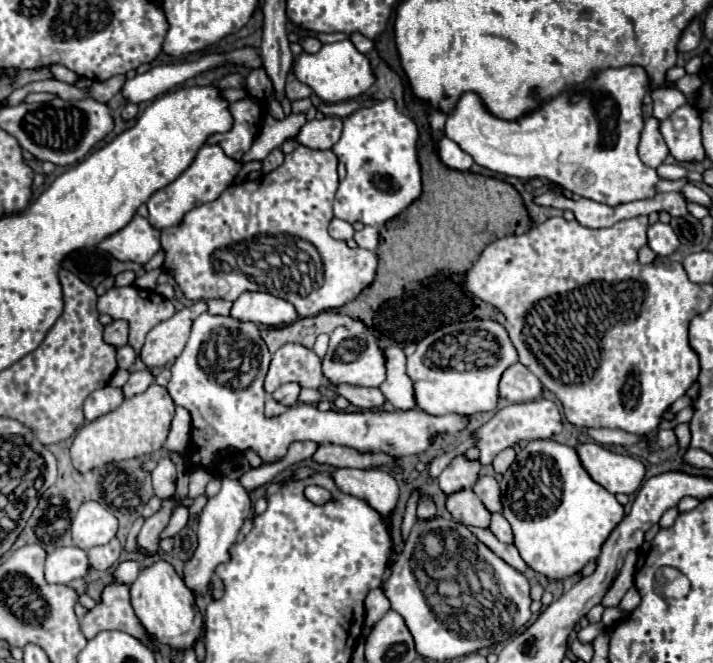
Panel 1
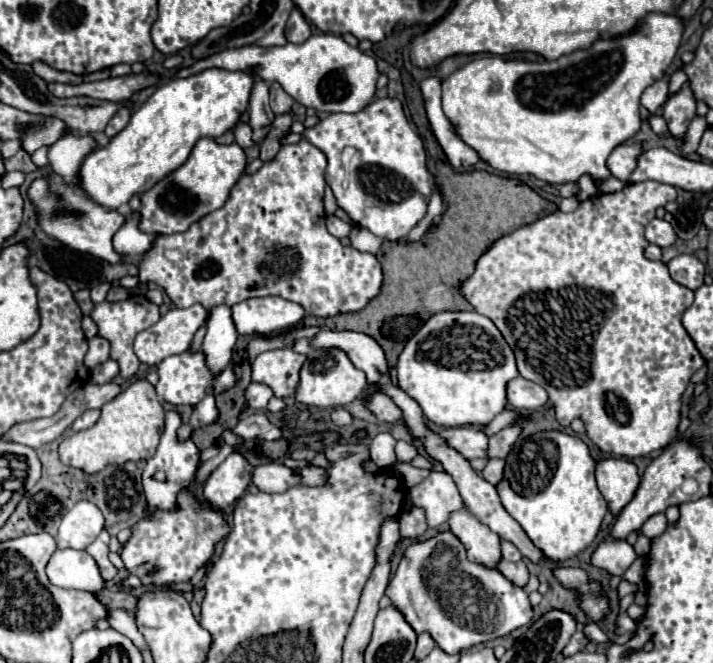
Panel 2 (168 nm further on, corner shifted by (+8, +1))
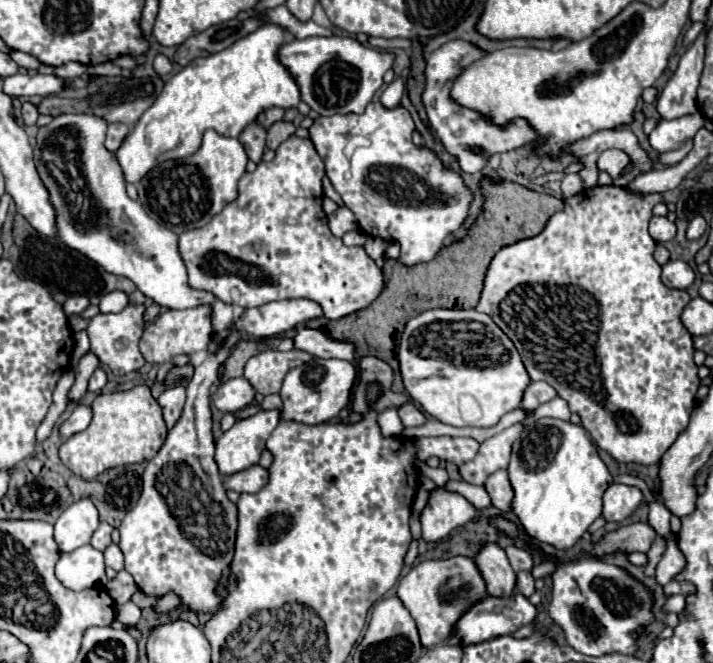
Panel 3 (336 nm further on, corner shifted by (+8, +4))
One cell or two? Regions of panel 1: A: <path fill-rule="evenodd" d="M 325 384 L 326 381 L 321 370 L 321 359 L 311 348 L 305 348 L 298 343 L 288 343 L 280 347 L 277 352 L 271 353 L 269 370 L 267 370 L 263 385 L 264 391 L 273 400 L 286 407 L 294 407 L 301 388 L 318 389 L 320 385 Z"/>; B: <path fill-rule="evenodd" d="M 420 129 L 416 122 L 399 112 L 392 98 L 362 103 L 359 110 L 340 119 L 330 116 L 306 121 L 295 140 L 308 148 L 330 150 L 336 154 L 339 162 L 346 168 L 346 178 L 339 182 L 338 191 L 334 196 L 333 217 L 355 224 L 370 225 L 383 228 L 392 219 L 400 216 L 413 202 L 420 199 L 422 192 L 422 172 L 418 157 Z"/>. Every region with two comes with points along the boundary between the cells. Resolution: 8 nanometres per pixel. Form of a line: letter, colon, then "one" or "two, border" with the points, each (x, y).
A: two, border (301, 387), (294, 381), (283, 383), (268, 395)
B: two, border (342, 119), (341, 133), (331, 148)

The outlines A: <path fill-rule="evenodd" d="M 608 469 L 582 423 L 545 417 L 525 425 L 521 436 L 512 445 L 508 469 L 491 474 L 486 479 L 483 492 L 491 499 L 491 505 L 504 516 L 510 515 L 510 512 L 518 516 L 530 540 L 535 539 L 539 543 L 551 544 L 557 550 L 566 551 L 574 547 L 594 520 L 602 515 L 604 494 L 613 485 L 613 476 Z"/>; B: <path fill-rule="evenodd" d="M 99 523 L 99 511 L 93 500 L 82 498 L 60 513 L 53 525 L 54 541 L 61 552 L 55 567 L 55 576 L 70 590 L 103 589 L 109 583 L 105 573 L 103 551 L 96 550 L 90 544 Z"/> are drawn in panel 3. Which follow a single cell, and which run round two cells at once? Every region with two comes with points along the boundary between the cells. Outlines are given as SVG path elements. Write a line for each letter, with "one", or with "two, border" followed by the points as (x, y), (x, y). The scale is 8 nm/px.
A: two, border (507, 469), (509, 484), (513, 490), (512, 511)
B: two, border (89, 544), (86, 543), (71, 551), (61, 553)

